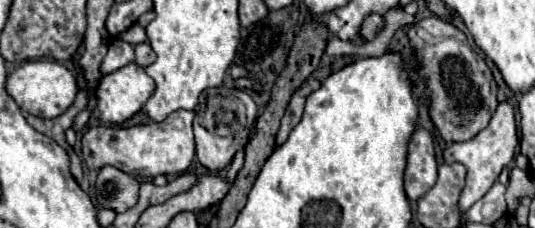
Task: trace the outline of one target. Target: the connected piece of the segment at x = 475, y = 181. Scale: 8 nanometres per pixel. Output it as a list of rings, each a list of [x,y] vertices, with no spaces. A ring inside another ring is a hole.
[[[502,103],[502,105],[498,105],[490,125],[484,131],[480,131],[470,141],[452,143],[444,151],[444,163],[462,163],[466,167],[466,185],[464,185],[460,199],[458,199],[460,211],[468,211],[478,199],[482,199],[486,195],[486,191],[498,179],[500,171],[514,159],[514,149],[518,145],[516,133],[518,131],[516,131],[516,123],[514,123],[514,109],[508,103]]]

